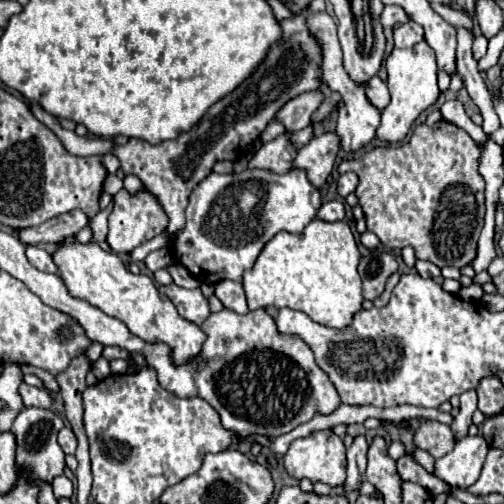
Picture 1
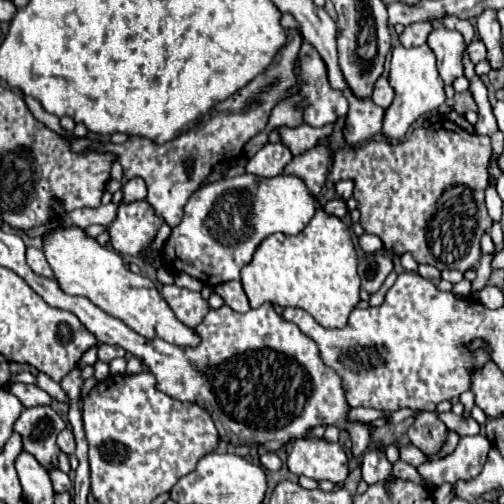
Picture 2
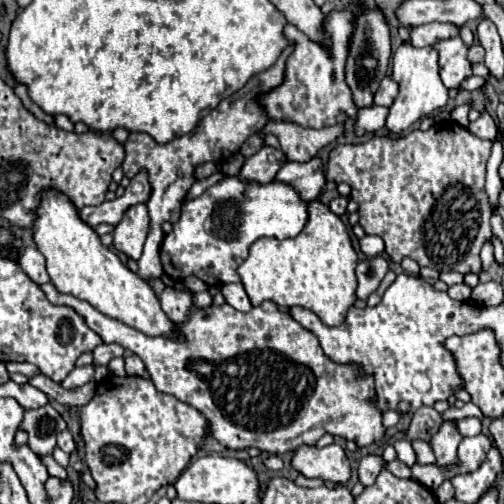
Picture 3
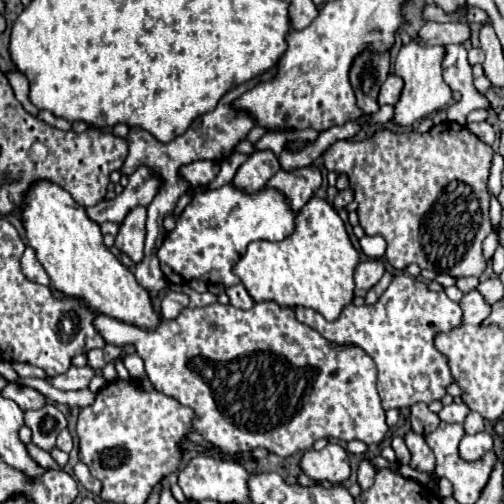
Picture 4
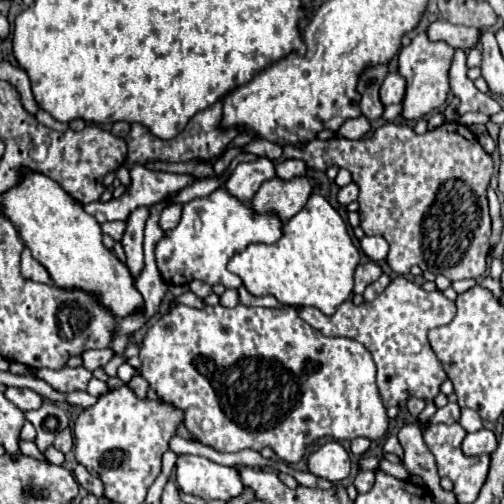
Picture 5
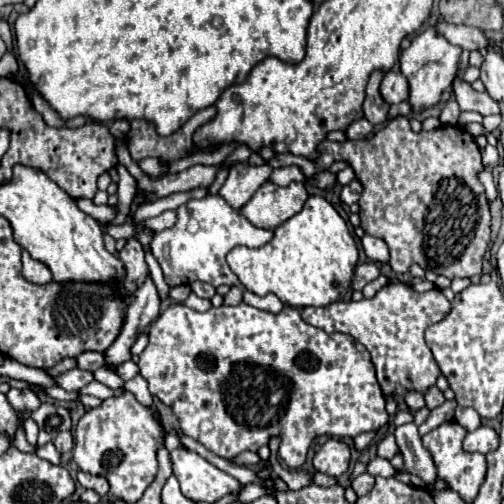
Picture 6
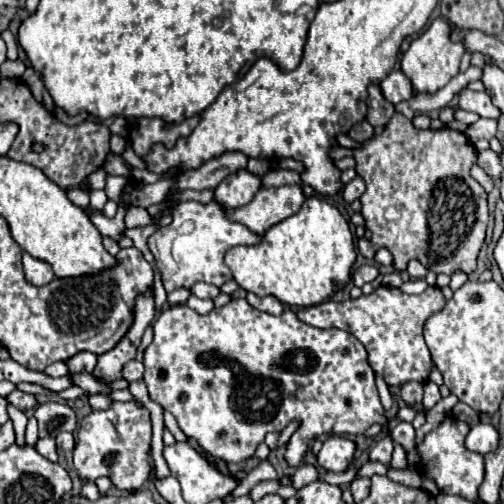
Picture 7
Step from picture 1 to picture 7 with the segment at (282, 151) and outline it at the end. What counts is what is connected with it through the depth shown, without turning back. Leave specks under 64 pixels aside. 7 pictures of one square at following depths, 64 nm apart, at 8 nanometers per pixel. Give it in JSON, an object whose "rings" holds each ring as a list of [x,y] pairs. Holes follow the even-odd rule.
{"rings":[[[240,170],[228,176],[228,180],[224,180],[224,184],[220,184],[214,190],[214,200],[224,210],[234,210],[248,204],[258,190],[260,190],[260,176],[254,176],[248,170]]]}

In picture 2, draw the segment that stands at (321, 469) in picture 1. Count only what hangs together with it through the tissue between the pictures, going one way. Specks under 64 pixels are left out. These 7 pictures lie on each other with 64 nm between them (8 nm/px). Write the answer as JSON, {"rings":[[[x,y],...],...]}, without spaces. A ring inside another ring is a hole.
{"rings":[[[320,438],[296,440],[296,444],[292,446],[292,450],[288,454],[288,468],[290,468],[290,472],[294,472],[298,476],[304,474],[304,476],[314,478],[314,480],[330,480],[334,484],[342,484],[348,476],[348,458],[346,458],[344,448],[338,442],[328,444]]]}

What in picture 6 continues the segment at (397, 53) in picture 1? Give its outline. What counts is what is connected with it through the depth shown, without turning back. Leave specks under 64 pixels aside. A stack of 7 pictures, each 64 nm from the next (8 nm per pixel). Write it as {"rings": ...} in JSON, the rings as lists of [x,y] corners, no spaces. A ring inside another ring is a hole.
{"rings":[[[436,26],[426,28],[422,34],[418,34],[410,46],[400,54],[400,70],[408,78],[410,84],[410,104],[414,112],[434,108],[440,104],[440,94],[452,86],[452,80],[458,74],[460,64],[460,46],[452,46],[442,34],[438,34]]]}

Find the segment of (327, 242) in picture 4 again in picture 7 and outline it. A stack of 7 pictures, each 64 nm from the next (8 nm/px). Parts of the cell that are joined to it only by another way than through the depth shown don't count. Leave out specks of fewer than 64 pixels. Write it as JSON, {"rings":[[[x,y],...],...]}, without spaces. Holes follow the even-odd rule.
{"rings":[[[306,198],[300,212],[268,228],[258,244],[234,246],[226,252],[224,258],[234,280],[246,292],[254,292],[256,296],[276,296],[282,304],[286,302],[286,306],[294,306],[294,308],[320,304],[328,300],[332,294],[340,292],[350,282],[350,270],[354,260],[356,260],[356,250],[346,218],[338,212],[338,208],[334,208],[322,198]]]}

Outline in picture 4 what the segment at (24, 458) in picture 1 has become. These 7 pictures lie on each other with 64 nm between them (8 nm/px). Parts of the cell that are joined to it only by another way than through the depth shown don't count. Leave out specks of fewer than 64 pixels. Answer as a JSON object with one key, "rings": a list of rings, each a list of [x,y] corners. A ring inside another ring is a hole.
{"rings":[[[46,404],[40,410],[26,410],[24,416],[26,424],[32,428],[32,444],[46,452],[52,450],[58,432],[66,428],[64,414],[54,404]]]}

